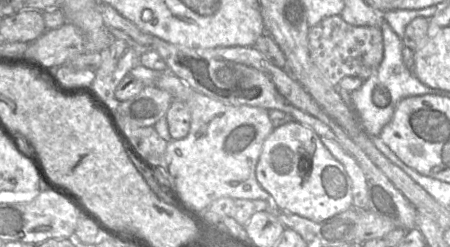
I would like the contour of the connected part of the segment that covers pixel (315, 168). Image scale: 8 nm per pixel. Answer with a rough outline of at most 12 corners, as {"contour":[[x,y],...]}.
{"contour":[[294,119],[265,139],[256,178],[277,207],[321,222],[352,181]]}

